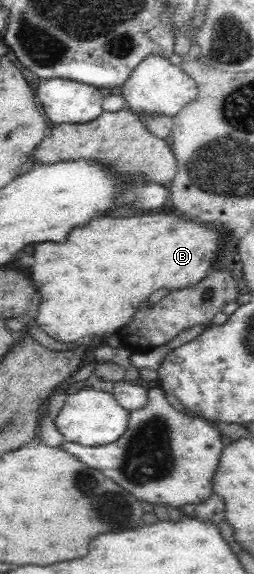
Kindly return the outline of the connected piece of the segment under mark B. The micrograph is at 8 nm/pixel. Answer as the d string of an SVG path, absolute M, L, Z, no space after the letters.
M158 211L155 213L139 213L139 218L125 217L125 215L121 217L95 216L95 218L89 220L88 224L76 228L77 232L71 232L67 236L69 240L65 240L65 242L38 243L34 248L34 260L29 270L29 278L32 280L36 292L41 295L41 304L37 308L34 322L39 329L46 332L51 338L65 344L77 343L83 338L93 339L95 336L112 335L119 328L125 326L133 318L140 306L146 304L149 296L160 288L165 288L171 293L177 289L189 288L189 285L196 285L201 278L208 275L209 268L213 266L213 262L215 262L213 256L217 256L217 250L221 250L221 232L225 230L223 226L219 226L219 228L213 226L213 223L211 223L211 226L207 226L207 223L195 224L195 222L187 222L187 220L183 220L179 216L173 216L173 214L165 216L165 214Z

